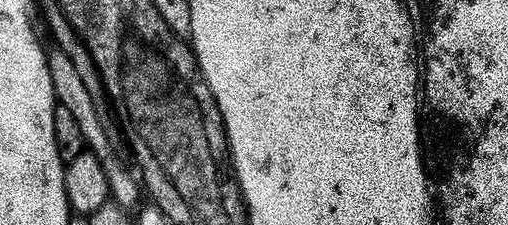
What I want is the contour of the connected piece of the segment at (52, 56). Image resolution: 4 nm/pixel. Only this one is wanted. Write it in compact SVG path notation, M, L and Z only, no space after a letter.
M53 48L53 50L50 49L48 51L48 55L54 99L60 106L67 108L67 112L71 112L71 116L75 116L75 121L79 124L79 132L83 132L83 140L86 147L101 161L101 167L105 169L106 178L109 181L109 193L112 201L122 208L130 208L129 206L133 206L137 202L139 182L134 175L133 179L125 171L124 164L113 155L113 146L109 143L109 134L105 131L105 126L101 123L101 116L93 104L94 93L87 88L85 78L79 76L79 68L75 68L71 56L67 56L65 50Z

